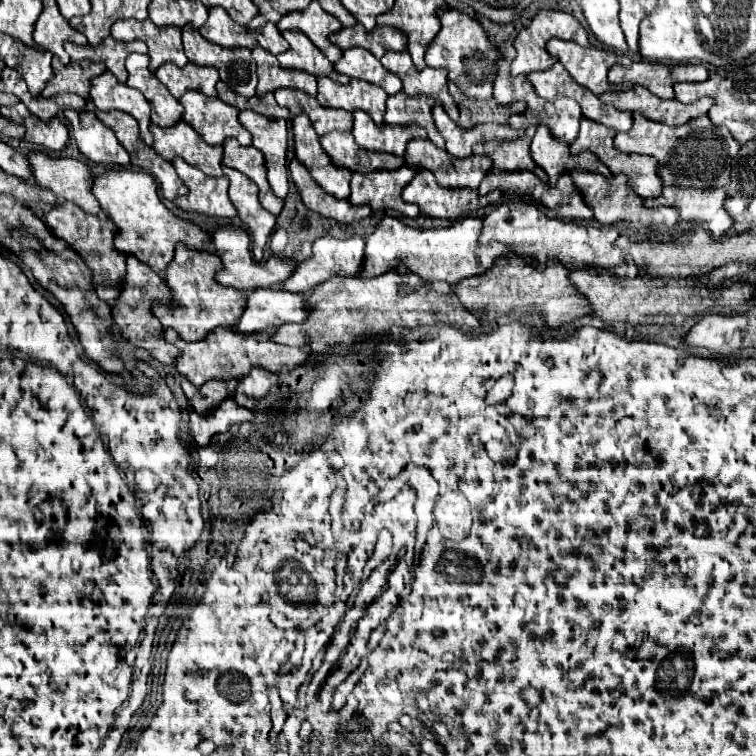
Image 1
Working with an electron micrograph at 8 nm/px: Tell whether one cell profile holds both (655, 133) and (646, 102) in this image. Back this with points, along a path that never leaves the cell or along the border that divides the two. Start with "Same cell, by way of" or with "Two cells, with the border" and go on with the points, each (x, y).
Two cells, with the border (633, 113), (641, 112), (646, 118), (654, 122), (667, 124), (668, 126), (681, 126), (686, 124), (686, 122), (690, 122), (690, 120), (708, 115)

